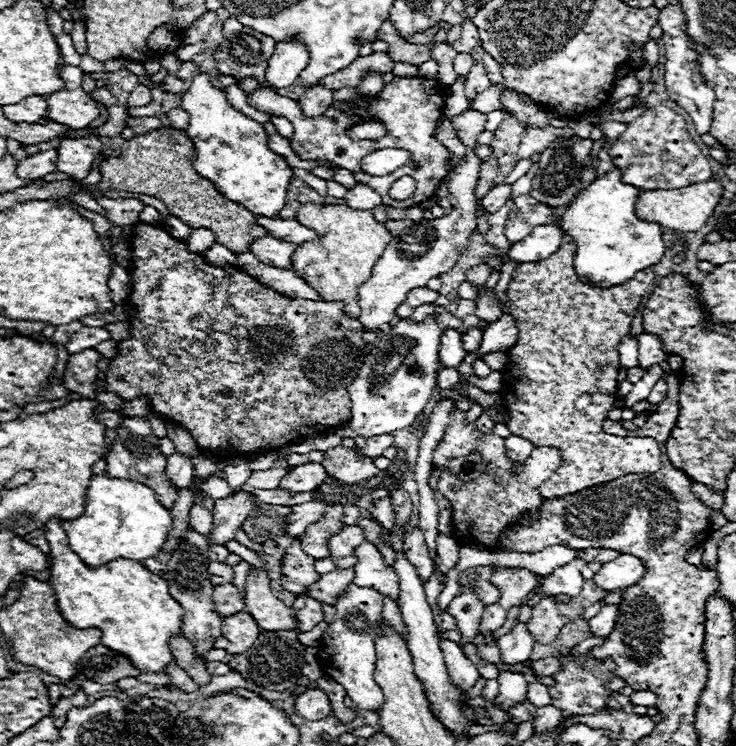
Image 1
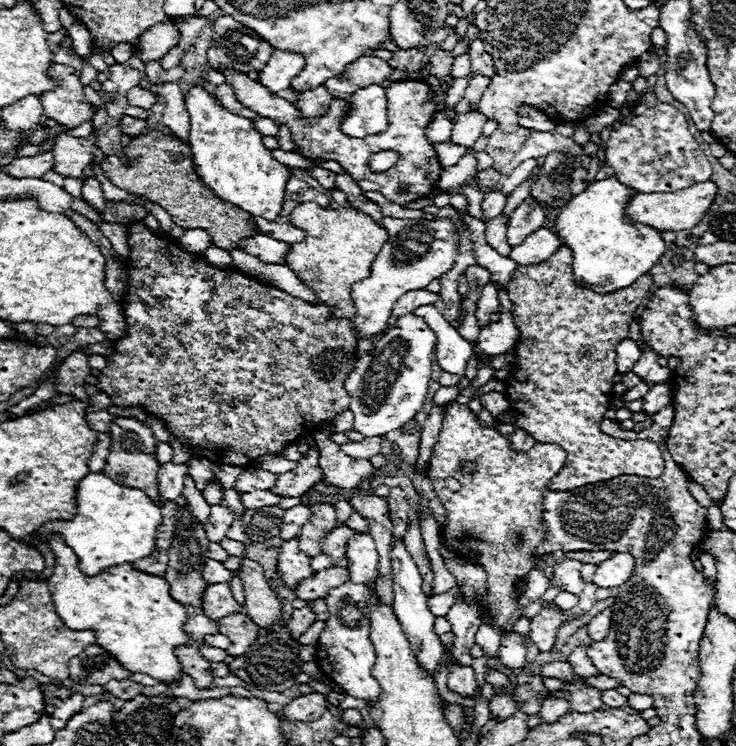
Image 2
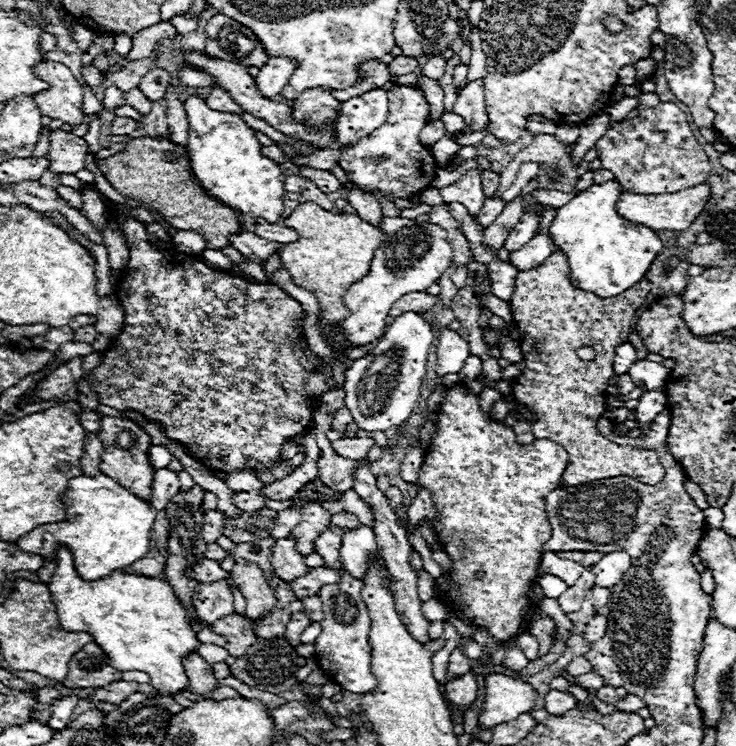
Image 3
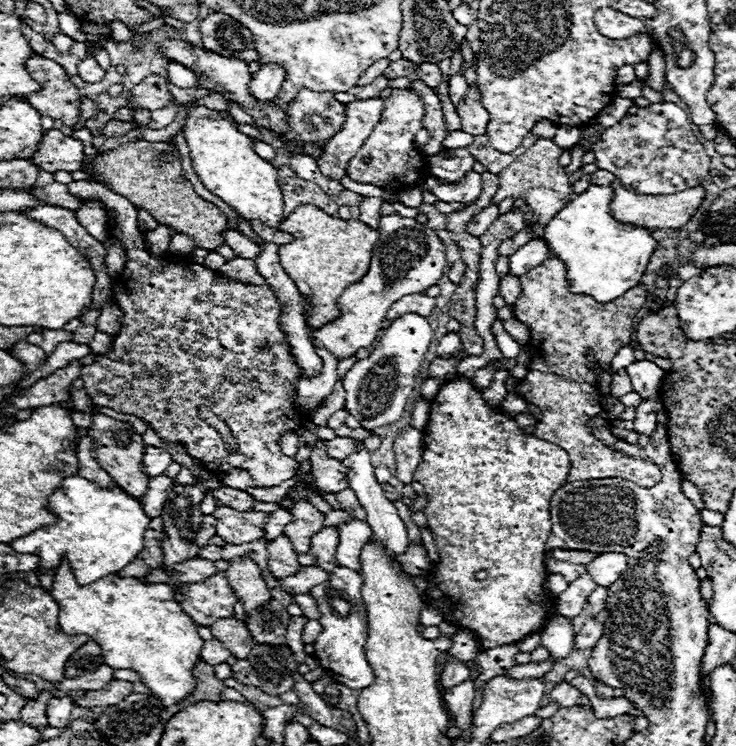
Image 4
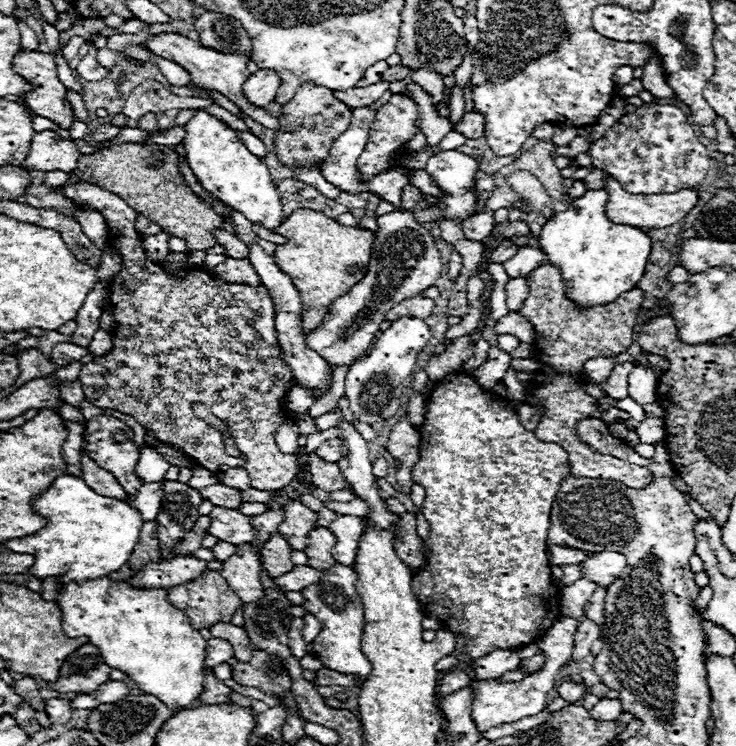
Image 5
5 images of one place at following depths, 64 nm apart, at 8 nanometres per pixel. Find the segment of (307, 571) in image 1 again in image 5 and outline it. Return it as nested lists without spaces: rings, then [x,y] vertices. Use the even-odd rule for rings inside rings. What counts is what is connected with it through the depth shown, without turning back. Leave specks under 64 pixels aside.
[[[272,534],[264,544],[262,544],[262,568],[268,572],[268,576],[276,578],[282,576],[286,572],[290,572],[294,568],[292,560],[290,560],[290,544],[280,536],[280,534]]]

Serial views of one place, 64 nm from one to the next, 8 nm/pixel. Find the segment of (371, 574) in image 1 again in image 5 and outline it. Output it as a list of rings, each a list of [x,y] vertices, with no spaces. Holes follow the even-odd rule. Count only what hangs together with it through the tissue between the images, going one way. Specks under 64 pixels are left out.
[[[338,514],[336,520],[328,526],[332,534],[336,534],[336,544],[332,548],[332,556],[340,562],[352,568],[356,560],[356,548],[358,540],[364,532],[364,520],[358,516],[348,516],[348,514]]]

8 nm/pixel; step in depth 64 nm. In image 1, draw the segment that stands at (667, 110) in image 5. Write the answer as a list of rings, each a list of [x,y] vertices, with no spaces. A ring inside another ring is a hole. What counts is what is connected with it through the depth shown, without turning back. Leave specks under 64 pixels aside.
[[[654,106],[646,110],[638,120],[630,122],[624,130],[628,138],[616,138],[610,146],[610,158],[616,168],[622,170],[622,182],[642,188],[642,190],[672,190],[684,188],[696,182],[704,182],[712,178],[712,168],[708,158],[700,152],[686,130],[684,118],[666,106]],[[678,120],[678,138],[670,136],[644,136],[644,134],[666,134],[674,132]]]

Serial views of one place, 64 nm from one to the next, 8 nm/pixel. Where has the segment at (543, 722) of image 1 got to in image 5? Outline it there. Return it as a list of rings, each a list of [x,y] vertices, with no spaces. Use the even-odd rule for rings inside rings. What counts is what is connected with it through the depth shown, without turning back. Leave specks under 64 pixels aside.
[[[562,682],[560,686],[558,686],[558,694],[560,694],[560,698],[564,698],[566,702],[576,702],[576,700],[580,700],[584,694],[586,694],[586,684],[582,682],[582,684],[578,684],[578,682]]]

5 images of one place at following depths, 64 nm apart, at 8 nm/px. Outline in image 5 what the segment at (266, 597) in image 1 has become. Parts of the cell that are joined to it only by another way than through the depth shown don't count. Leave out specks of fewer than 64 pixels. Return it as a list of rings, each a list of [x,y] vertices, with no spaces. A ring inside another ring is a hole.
[[[252,542],[236,544],[236,552],[222,564],[224,566],[220,574],[242,602],[254,602],[262,598],[264,588],[260,582],[260,558]]]

